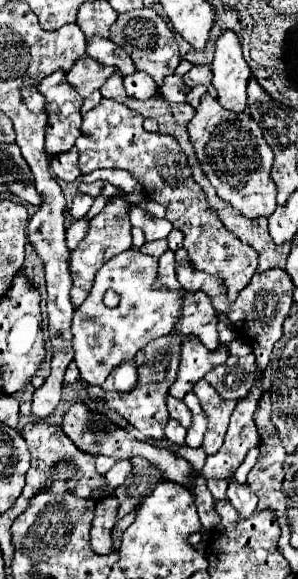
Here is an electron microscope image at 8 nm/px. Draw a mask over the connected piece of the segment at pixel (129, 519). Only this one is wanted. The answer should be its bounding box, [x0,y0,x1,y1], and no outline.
[113,506,138,550]

